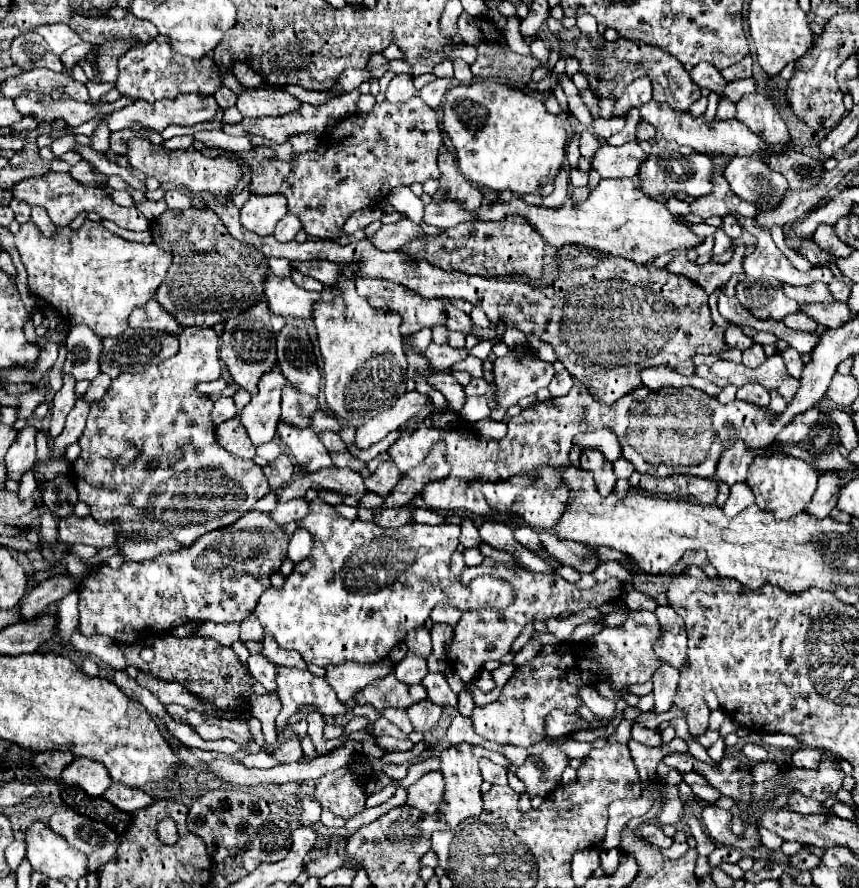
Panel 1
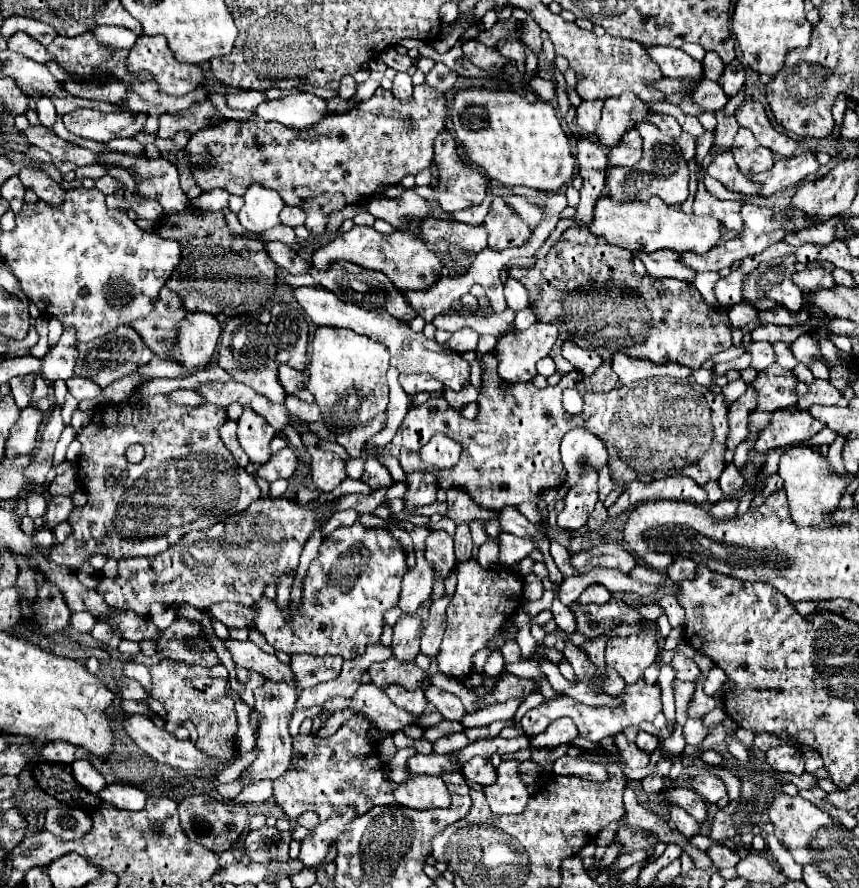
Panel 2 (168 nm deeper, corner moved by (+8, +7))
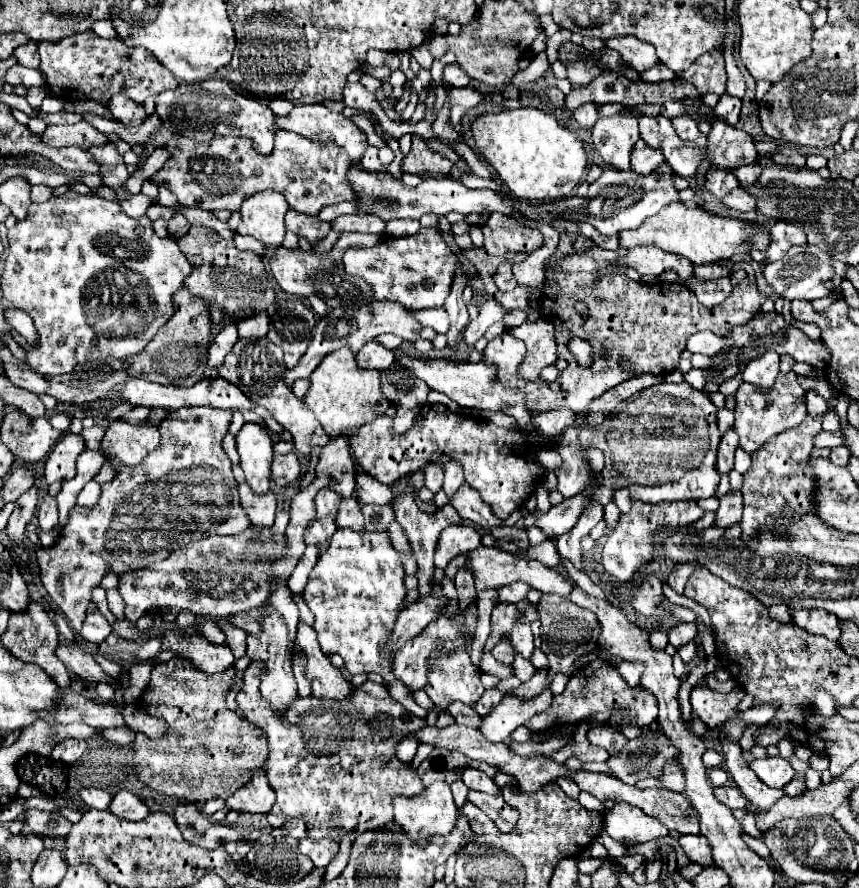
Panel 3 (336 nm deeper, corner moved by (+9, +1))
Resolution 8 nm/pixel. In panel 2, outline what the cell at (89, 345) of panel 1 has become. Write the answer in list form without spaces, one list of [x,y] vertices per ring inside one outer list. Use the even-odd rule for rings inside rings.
[[[65,328],[61,340],[41,358],[41,376],[47,380],[69,380],[73,376],[75,368],[75,350],[77,350],[77,338],[75,330]]]

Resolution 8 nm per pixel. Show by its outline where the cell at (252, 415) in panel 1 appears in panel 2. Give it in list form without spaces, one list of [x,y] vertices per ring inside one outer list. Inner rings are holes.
[[[243,408],[243,414],[239,418],[237,436],[239,436],[239,444],[243,446],[251,462],[263,464],[269,460],[271,456],[269,442],[275,436],[275,430],[271,430],[271,426],[267,426],[267,420],[255,414],[255,410]]]

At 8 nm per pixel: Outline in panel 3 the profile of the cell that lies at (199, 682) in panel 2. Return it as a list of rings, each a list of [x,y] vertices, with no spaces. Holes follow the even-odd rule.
[[[180,658],[154,666],[150,686],[146,688],[146,694],[144,694],[148,706],[142,706],[142,708],[150,716],[164,718],[168,730],[164,732],[164,738],[160,740],[140,738],[140,734],[136,734],[136,740],[132,742],[132,750],[134,750],[132,768],[140,782],[144,782],[146,786],[150,786],[152,790],[160,794],[184,798],[188,802],[208,802],[214,798],[226,800],[238,790],[238,786],[242,788],[244,784],[252,780],[254,770],[264,768],[266,756],[270,752],[268,740],[266,736],[262,736],[262,732],[258,732],[254,724],[248,724],[248,722],[246,724],[218,724],[218,712],[230,710],[226,702],[226,694],[236,678],[236,672],[238,670],[230,666],[226,672],[220,672],[220,674],[204,674],[196,670],[194,664]]]

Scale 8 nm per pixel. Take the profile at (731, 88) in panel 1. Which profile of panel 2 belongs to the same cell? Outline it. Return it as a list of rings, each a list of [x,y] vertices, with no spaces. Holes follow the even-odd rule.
[[[703,78],[699,84],[699,90],[695,90],[695,94],[691,94],[691,100],[695,106],[701,108],[701,112],[723,110],[725,104],[729,102],[729,94],[721,88],[719,82],[711,82],[711,80]]]

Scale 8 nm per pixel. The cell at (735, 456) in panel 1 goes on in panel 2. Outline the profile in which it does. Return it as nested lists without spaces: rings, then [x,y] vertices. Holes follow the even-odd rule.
[[[729,462],[729,464],[725,466],[725,470],[723,470],[721,478],[719,478],[719,486],[721,486],[723,494],[725,494],[725,496],[735,494],[735,492],[743,486],[743,482],[745,482],[745,480],[743,480],[741,470],[739,470],[733,462]]]

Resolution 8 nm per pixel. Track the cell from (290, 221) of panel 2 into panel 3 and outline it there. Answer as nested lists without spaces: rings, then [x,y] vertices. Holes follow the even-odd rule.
[[[290,208],[286,214],[286,228],[298,236],[308,238],[308,242],[314,244],[330,232],[330,222],[322,222],[316,216],[302,216],[300,212],[294,212]]]

